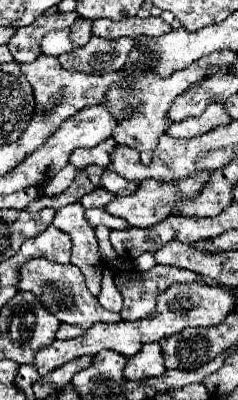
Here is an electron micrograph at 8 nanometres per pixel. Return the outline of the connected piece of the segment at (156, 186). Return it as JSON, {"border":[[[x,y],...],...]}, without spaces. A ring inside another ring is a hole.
{"border":[[[203,171],[203,173],[197,173],[189,179],[181,179],[181,181],[169,181],[169,183],[161,183],[161,181],[143,181],[139,185],[139,189],[129,195],[129,197],[113,197],[113,201],[109,201],[105,205],[105,211],[115,215],[115,217],[123,217],[125,221],[129,221],[129,225],[133,227],[151,227],[155,223],[159,223],[161,219],[165,219],[167,215],[173,215],[175,209],[173,209],[173,203],[177,201],[177,195],[183,193],[185,197],[193,197],[199,193],[201,185],[209,179],[209,171]]]}

